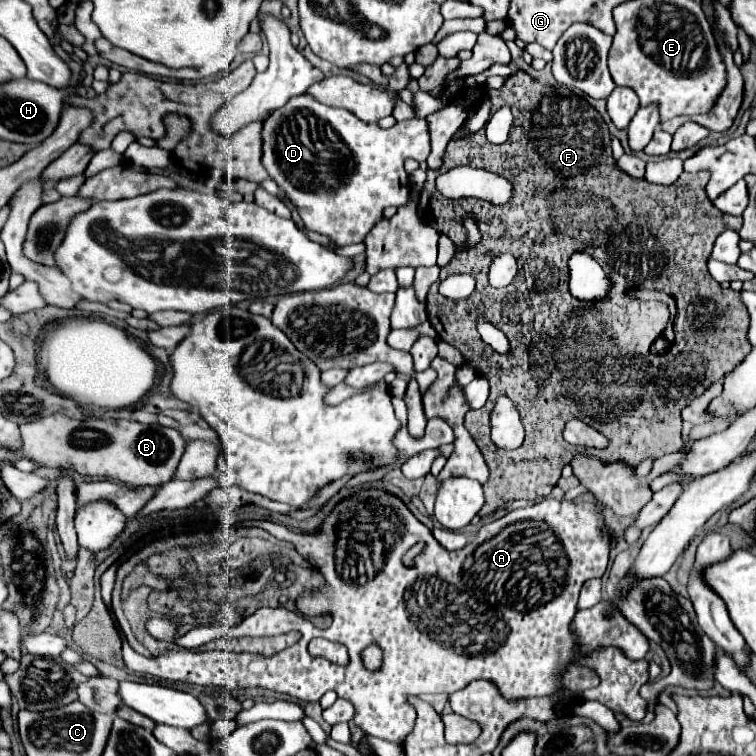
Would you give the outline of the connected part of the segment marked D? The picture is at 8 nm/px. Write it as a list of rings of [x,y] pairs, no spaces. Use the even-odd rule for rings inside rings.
[[[300,94],[288,100],[282,108],[276,108],[262,128],[262,164],[270,178],[284,190],[284,194],[298,208],[306,228],[332,236],[338,246],[362,242],[370,228],[384,216],[388,206],[404,206],[410,200],[410,178],[404,170],[404,162],[414,158],[426,162],[430,154],[430,136],[426,120],[404,120],[390,130],[378,128],[378,124],[366,124],[344,108],[332,108],[320,104],[314,96]]]

